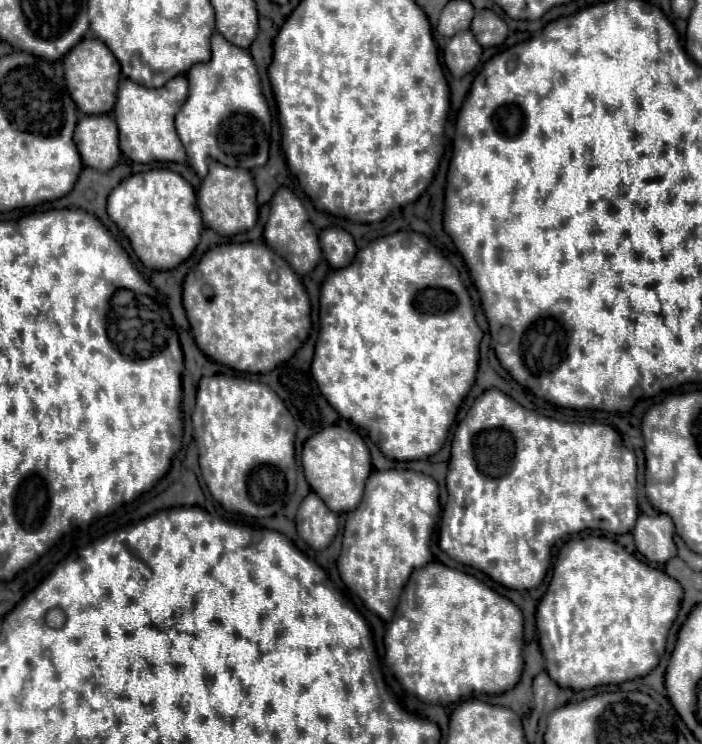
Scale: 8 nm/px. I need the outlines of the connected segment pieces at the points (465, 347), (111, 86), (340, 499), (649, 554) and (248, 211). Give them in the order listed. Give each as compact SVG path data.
M399 230L391 236L379 238L371 244L367 244L365 248L361 248L355 256L355 260L339 270L333 270L323 286L321 286L321 308L319 308L319 338L315 344L315 356L313 356L313 364L311 364L311 374L321 390L321 394L327 398L327 402L349 422L355 422L355 426L361 426L369 432L371 440L379 444L381 452L387 458L393 460L427 460L431 456L435 456L449 432L451 422L455 420L455 414L463 402L463 398L467 396L467 392L471 390L473 382L475 382L475 372L477 372L477 360L479 360L479 342L483 338L483 332L479 328L479 324L475 322L475 312L473 312L473 302L471 296L467 292L467 288L461 282L459 270L451 264L449 259L435 250L431 246L431 242L423 236L417 234L413 230Z
M85 36L77 46L69 50L63 60L65 84L73 102L83 114L107 114L115 106L115 94L121 78L121 66L109 48L95 36Z
M333 424L313 434L303 446L301 464L311 490L321 496L333 512L351 512L361 502L365 480L371 474L371 458L363 438L355 430Z
M639 514L637 524L633 528L637 550L649 562L661 562L661 564L665 564L677 552L673 534L675 534L673 520L667 514L657 514L657 516Z
M211 164L209 176L205 176L197 194L197 206L201 210L205 226L213 228L221 236L233 236L233 234L251 230L257 222L255 194L257 190L255 190L255 182L249 170L229 168L225 164Z

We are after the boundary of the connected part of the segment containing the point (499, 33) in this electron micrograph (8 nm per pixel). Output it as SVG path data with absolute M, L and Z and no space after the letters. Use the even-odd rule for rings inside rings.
M481 10L477 12L477 16L473 18L471 24L471 32L475 34L477 42L483 48L489 46L501 46L507 38L507 24L491 10Z

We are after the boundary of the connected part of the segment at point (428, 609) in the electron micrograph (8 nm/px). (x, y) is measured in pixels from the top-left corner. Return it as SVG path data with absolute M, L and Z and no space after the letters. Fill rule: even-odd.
M431 562L431 564L419 568L411 574L400 597L395 614L389 622L387 632L385 632L385 664L389 668L393 668L395 678L401 682L401 686L409 694L415 694L419 700L429 702L429 704L453 704L461 698L467 698L469 694L501 694L505 690L511 690L519 682L519 676L521 676L521 670L523 670L521 650L523 650L523 614L521 614L521 610L511 600L499 596L493 588L485 586L475 576L471 576L467 572L459 572L455 568L447 568L441 562Z

